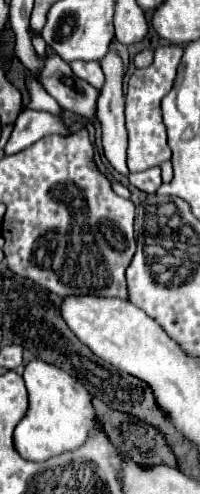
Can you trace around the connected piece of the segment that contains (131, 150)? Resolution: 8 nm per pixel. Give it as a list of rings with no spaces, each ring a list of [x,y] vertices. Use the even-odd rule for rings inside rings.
[[[158,47],[154,51],[154,63],[146,69],[136,69],[128,81],[124,115],[126,115],[126,129],[128,129],[128,169],[130,173],[146,171],[170,159],[170,147],[166,141],[166,125],[162,121],[160,101],[172,89],[180,59],[182,59],[182,47]]]

